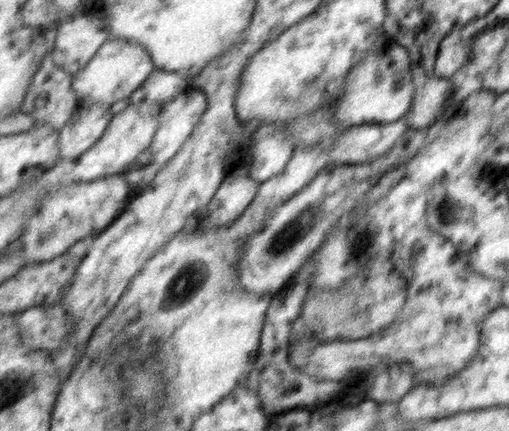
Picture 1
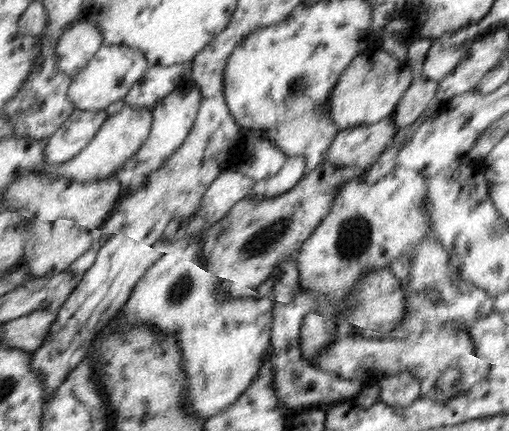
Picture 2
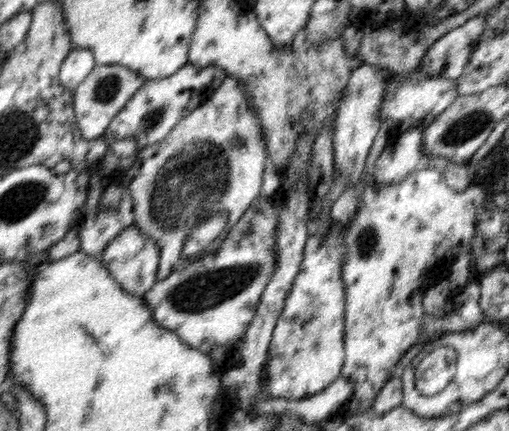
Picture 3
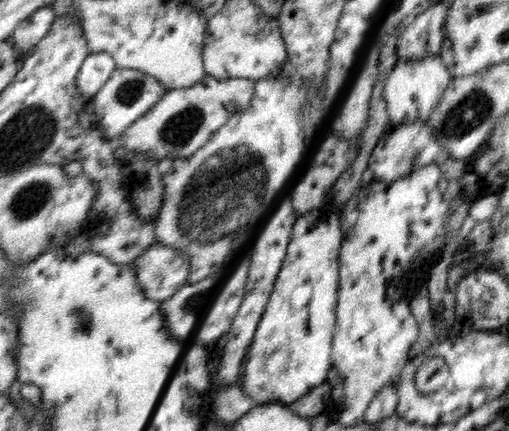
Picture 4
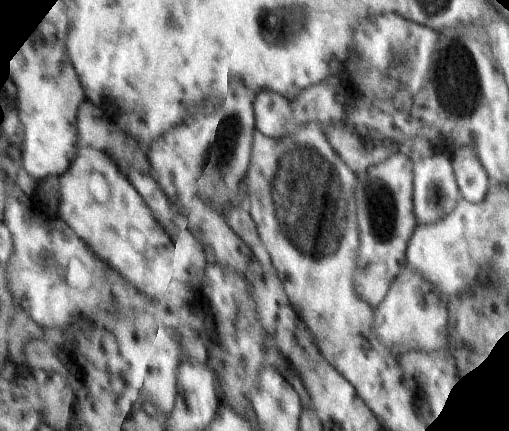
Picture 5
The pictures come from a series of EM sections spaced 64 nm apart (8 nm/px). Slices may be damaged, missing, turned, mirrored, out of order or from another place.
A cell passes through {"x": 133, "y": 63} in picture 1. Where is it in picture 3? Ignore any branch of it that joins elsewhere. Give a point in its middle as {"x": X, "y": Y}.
{"x": 107, "y": 90}

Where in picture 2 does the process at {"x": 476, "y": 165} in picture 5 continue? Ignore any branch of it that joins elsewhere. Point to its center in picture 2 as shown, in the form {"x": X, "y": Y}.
{"x": 83, "y": 41}

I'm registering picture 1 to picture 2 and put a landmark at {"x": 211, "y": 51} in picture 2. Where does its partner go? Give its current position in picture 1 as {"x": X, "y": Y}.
{"x": 224, "y": 56}

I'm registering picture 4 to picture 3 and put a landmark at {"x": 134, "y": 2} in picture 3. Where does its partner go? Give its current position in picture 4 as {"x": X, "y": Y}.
{"x": 155, "y": 6}

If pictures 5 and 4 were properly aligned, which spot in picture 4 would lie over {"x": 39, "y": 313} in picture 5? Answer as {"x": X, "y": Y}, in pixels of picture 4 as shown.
{"x": 409, "y": 334}

